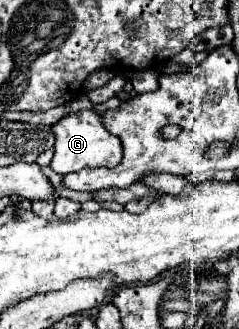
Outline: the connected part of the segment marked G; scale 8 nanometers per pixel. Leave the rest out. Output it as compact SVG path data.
M78 110L74 114L62 116L58 122L52 124L52 132L56 136L54 144L54 158L50 168L58 174L78 172L86 166L116 166L122 160L122 144L116 136L112 136L106 126L102 124L100 114L94 110Z

